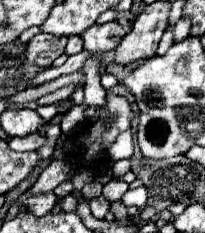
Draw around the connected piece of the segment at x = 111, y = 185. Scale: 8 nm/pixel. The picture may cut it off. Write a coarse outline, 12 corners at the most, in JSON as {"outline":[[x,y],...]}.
{"outline":[[112,178],[104,184],[104,198],[116,202],[128,190],[124,180]]}

